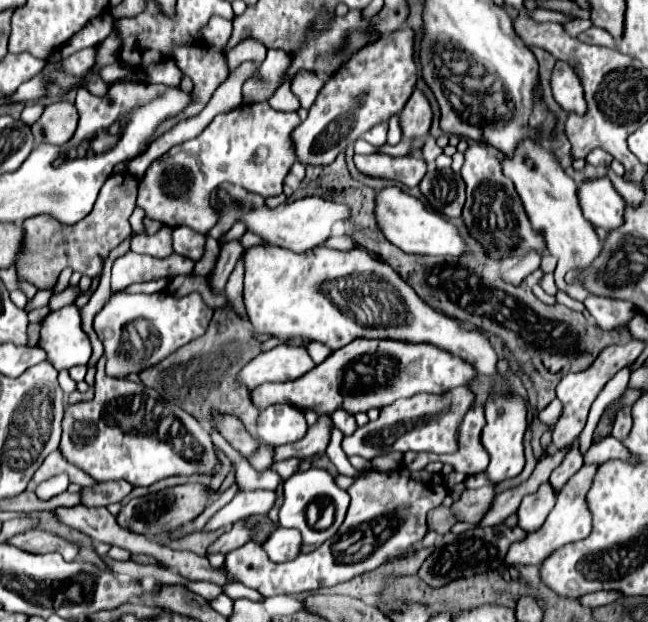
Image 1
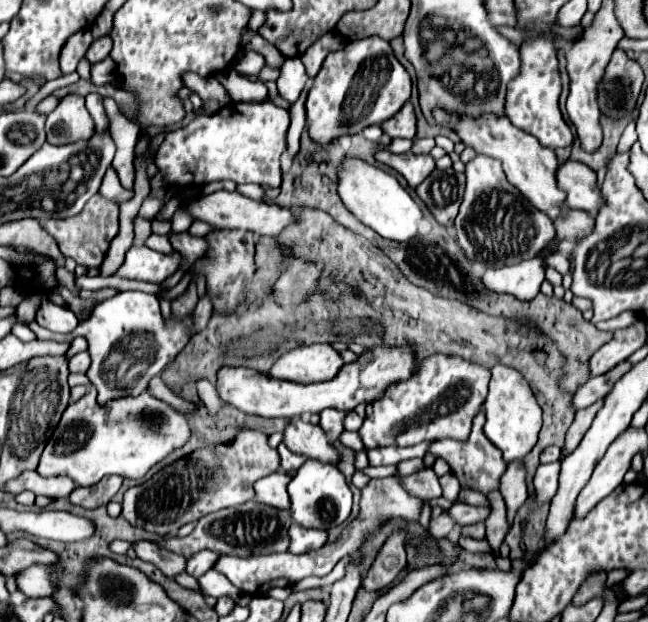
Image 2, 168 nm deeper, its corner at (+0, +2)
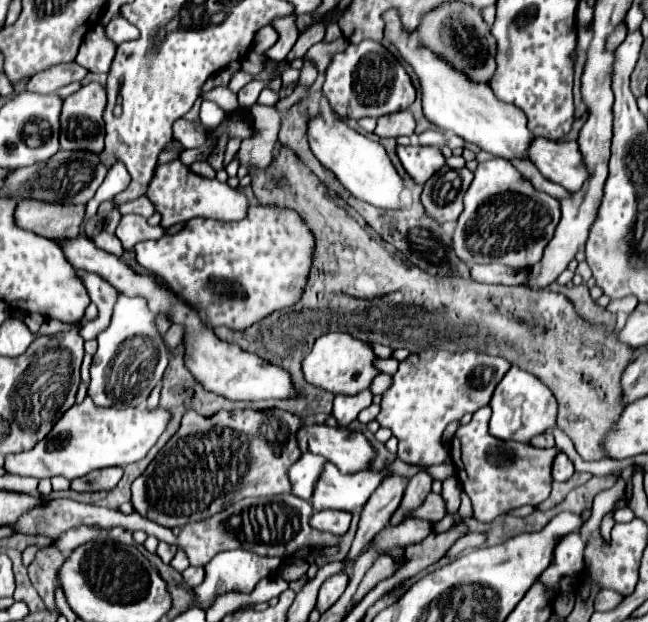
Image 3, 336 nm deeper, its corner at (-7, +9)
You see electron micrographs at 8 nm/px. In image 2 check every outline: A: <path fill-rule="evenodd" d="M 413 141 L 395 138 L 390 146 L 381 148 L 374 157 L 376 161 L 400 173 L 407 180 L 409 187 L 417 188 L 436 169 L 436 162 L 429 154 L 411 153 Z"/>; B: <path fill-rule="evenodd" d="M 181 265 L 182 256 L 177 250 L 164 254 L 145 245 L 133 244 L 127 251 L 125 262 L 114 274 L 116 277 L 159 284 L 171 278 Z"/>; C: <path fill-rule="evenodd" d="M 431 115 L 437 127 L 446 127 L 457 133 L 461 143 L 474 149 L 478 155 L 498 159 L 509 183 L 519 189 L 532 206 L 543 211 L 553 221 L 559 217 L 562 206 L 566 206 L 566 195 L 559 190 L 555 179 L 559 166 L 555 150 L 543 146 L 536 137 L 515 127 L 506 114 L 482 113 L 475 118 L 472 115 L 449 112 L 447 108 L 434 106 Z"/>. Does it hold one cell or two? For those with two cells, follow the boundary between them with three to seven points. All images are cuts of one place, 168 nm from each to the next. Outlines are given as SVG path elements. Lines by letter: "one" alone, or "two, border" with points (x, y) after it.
A: two, border (383, 148), (396, 153), (409, 152)
B: one
C: one

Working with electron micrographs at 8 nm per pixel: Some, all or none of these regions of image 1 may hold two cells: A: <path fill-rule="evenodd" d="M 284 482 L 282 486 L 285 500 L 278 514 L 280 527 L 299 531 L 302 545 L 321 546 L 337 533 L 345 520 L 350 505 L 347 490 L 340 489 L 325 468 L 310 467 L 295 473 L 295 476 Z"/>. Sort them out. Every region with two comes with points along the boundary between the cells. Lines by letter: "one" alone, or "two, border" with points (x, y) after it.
A: one

